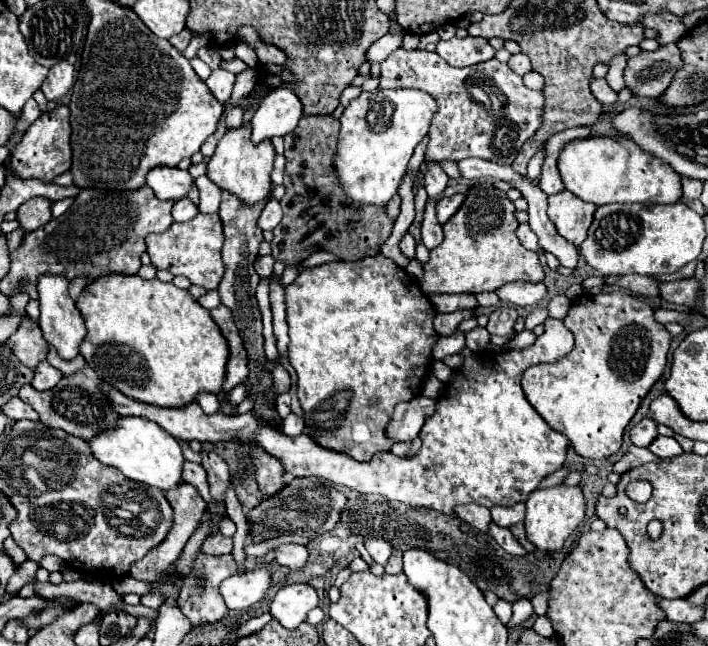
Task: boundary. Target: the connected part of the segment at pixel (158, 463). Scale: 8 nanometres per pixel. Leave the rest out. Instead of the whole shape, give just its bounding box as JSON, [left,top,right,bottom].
[89,417,185,493]

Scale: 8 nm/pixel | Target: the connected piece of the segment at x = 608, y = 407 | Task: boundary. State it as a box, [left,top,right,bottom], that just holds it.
[523,291,671,459]

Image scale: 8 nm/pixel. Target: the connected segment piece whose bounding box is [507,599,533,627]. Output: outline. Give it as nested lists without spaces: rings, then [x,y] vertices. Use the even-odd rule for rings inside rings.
[[[519,599],[517,603],[513,603],[513,617],[511,617],[511,621],[509,621],[507,625],[509,625],[509,627],[519,625],[521,621],[525,621],[525,619],[531,617],[531,615],[533,615],[533,607],[531,607],[529,599]]]

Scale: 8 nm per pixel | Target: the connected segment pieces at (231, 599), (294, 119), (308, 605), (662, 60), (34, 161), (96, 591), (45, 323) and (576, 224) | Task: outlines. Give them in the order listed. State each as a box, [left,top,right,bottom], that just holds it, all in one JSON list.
[[221,565,273,609],[251,87,303,143],[271,583,319,629],[625,45,683,97],[7,105,71,181],[29,577,158,619],[39,275,87,361],[549,191,597,247]]

